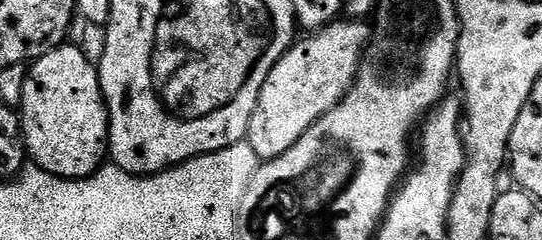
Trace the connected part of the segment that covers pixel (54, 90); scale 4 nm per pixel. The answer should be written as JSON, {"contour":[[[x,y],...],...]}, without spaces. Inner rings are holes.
{"contour":[[[69,46],[56,47],[29,67],[29,76],[21,94],[19,118],[28,158],[36,166],[64,179],[85,179],[102,166],[101,158],[106,158],[109,108],[105,106],[105,95],[101,92],[101,77],[94,60],[92,63],[79,48]]]}

